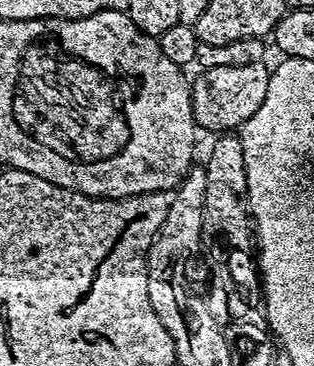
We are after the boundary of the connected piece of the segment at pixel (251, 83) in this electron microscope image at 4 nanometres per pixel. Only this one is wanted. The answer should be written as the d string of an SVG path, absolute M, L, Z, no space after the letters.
M264 60L242 65L227 65L201 69L198 77L191 81L193 94L193 119L198 126L210 129L210 134L217 135L222 131L237 131L245 120L259 107L265 98L267 83L271 72L270 66Z

